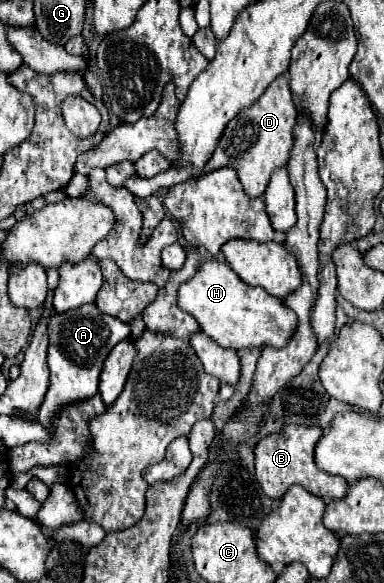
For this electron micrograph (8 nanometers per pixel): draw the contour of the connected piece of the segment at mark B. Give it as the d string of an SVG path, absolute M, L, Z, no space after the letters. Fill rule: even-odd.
M284 426L280 432L262 438L256 444L256 478L264 490L264 494L268 494L268 498L272 500L280 500L286 490L294 484L304 486L310 494L332 502L332 500L342 500L350 486L348 482L344 482L344 478L340 476L330 476L326 472L320 472L320 468L314 462L314 448L318 444L318 440L324 436L324 430L320 426Z

